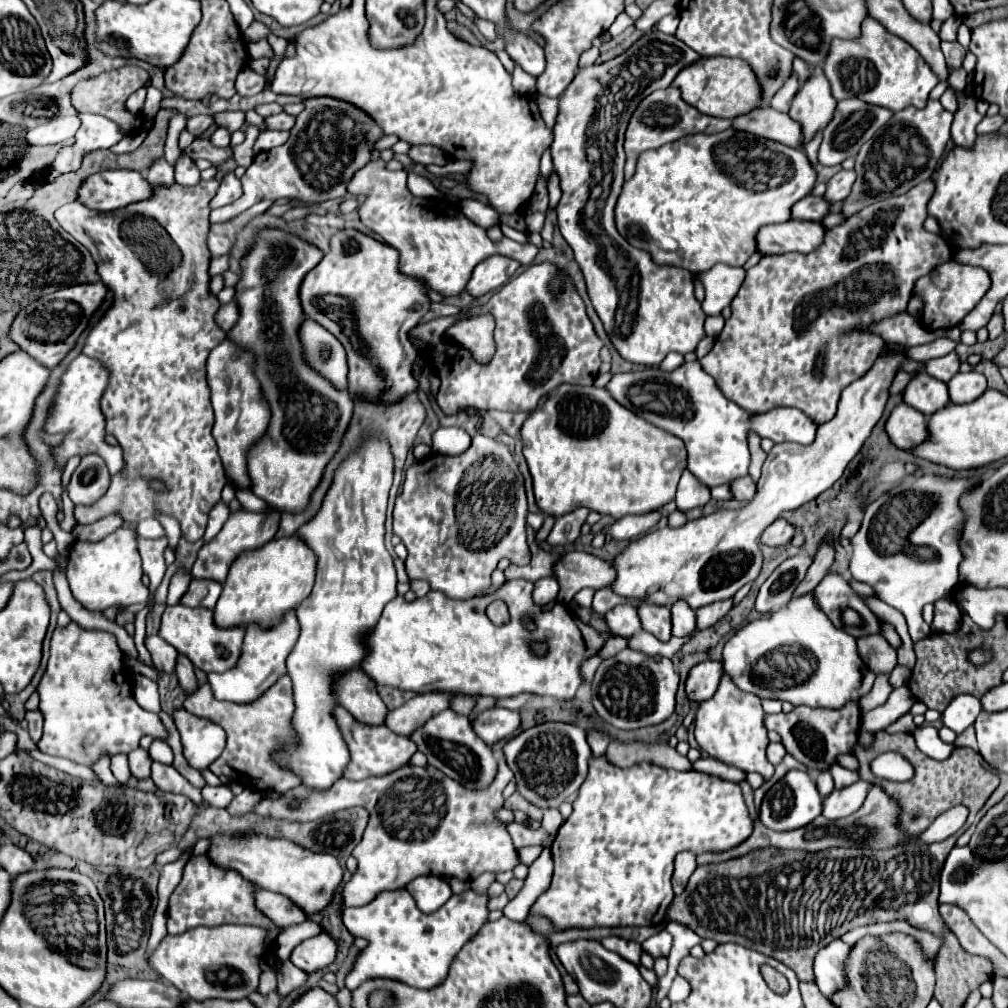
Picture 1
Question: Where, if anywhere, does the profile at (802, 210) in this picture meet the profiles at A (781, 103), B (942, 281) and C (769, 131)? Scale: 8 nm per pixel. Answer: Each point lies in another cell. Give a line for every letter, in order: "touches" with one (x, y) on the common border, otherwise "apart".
A: apart
B: apart
C: apart

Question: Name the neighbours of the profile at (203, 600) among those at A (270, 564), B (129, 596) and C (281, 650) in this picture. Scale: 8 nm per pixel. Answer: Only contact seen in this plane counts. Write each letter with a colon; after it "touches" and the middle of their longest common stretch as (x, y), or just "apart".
A: touches (220, 595)
B: apart
C: apart

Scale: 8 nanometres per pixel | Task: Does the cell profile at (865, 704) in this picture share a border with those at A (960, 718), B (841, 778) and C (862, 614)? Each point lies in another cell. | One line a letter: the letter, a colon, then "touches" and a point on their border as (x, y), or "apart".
A: apart
B: apart
C: apart

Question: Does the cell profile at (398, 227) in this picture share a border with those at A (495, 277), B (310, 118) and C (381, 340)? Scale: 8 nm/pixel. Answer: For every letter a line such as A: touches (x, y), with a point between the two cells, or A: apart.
A: touches (486, 260)
B: touches (354, 173)
C: touches (400, 270)

